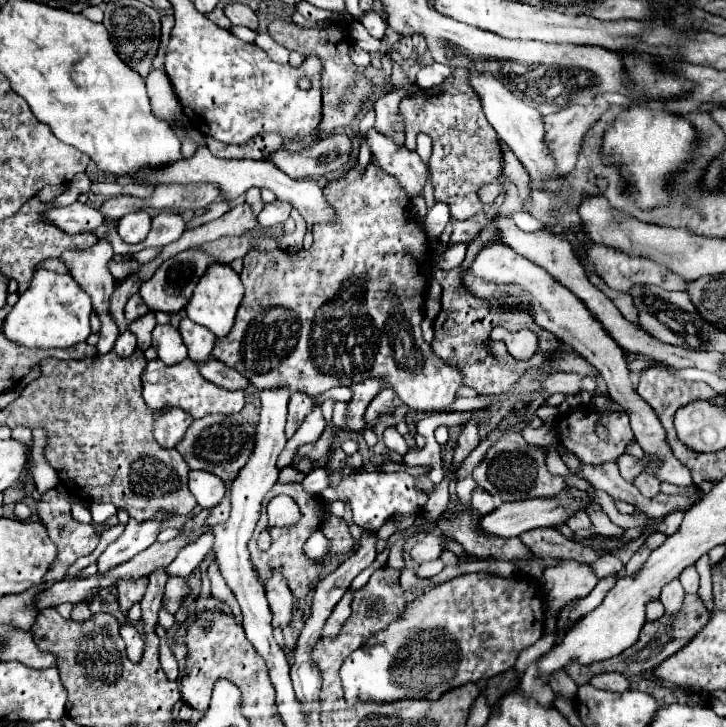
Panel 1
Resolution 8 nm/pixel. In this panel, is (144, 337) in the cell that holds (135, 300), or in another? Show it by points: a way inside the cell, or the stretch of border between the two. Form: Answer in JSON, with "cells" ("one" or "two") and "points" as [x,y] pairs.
{"cells":"two","points":[[128,324],[132,324],[134,321],[137,321],[140,317],[143,317],[144,315],[146,315],[146,313],[149,312]]}

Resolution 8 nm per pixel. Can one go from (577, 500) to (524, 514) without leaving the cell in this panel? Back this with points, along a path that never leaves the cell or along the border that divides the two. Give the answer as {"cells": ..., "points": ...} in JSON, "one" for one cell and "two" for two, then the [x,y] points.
{"cells":"one","points":[[551,505]]}

